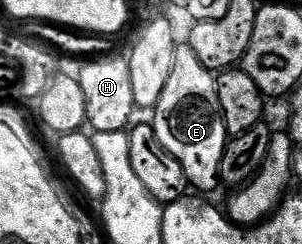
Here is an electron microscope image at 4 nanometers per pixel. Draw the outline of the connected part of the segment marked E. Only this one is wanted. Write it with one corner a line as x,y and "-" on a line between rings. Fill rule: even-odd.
178,46
175,65
171,65
171,77
167,77
163,97
159,97
151,115
155,137
159,137
163,149
167,149
167,153
183,165
190,188
194,192
205,193
201,191
213,191
219,187
227,140
221,136
225,122
219,105
217,75
205,67
199,57
195,57
190,46

